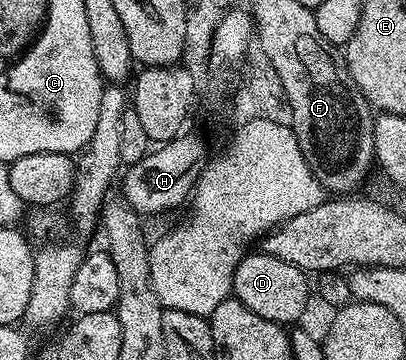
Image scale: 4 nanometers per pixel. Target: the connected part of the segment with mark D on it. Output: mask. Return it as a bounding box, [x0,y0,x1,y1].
[231,251,307,327]

